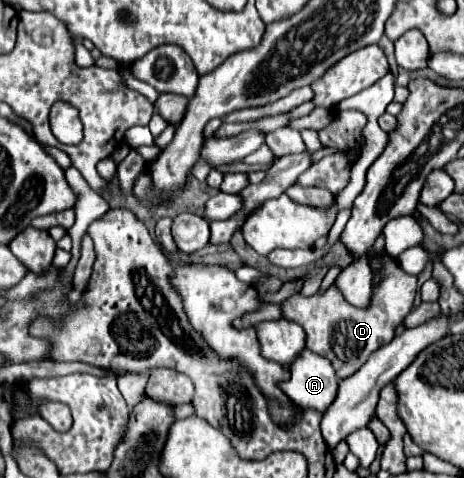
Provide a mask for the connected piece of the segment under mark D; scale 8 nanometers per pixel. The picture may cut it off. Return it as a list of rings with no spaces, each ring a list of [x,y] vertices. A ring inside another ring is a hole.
[[[377,256],[375,260],[369,260],[369,266],[375,268],[375,272],[381,272],[381,280],[373,286],[367,308],[349,304],[343,292],[335,286],[329,286],[325,292],[317,292],[313,296],[303,296],[301,292],[297,292],[281,304],[283,318],[297,322],[305,330],[307,348],[315,354],[325,356],[333,364],[339,378],[357,372],[371,352],[375,352],[395,336],[395,328],[411,312],[417,292],[417,278],[403,272],[391,256]]]

